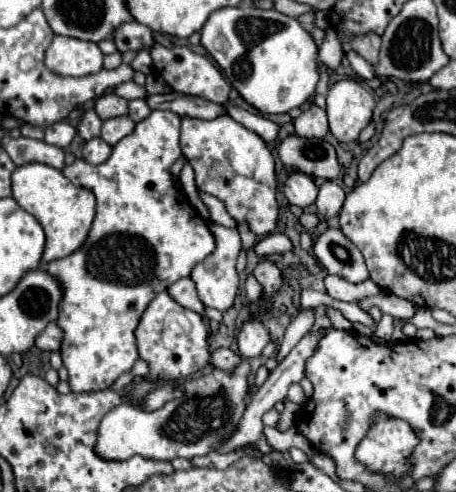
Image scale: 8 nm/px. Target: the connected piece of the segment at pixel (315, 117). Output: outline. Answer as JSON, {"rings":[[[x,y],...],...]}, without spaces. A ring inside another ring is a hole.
{"rings":[[[313,105],[309,111],[303,111],[295,121],[295,133],[305,139],[323,139],[329,131],[327,115],[323,109]]]}

